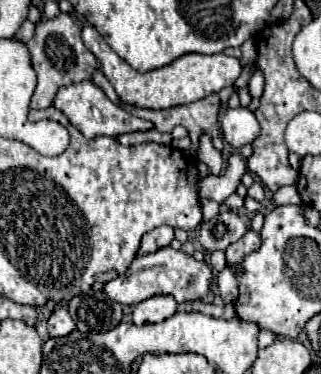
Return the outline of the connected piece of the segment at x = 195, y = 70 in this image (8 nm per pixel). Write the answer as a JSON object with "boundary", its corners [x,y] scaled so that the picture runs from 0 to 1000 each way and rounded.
{"boundary":[[[268,64],[252,83],[252,102],[280,139],[318,166],[318,193],[355,230],[361,251],[380,273],[436,283],[436,289],[474,289],[474,294],[511,294],[561,278],[592,278],[623,262],[642,262],[660,246],[685,246],[704,230],[723,230],[729,214],[748,203],[748,166],[741,155],[717,155],[698,139],[679,144],[573,144],[548,155],[542,166],[467,187],[467,193],[424,193],[393,160],[380,160],[336,112],[305,91],[305,80],[280,64]]]}

